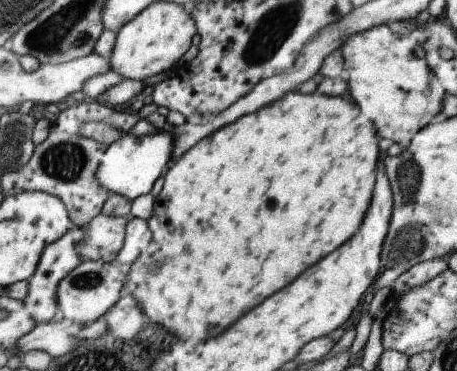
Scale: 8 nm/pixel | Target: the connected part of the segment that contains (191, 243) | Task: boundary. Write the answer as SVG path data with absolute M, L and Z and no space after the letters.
M299 89L295 92L289 92L281 98L281 100L275 100L275 102L271 102L271 104L267 104L267 106L263 106L261 110L258 110L256 113L253 112L251 114L245 114L245 116L241 116L235 122L229 123L227 126L222 126L219 130L210 134L207 138L203 138L203 140L197 142L195 146L192 146L185 154L175 160L172 165L168 168L166 173L163 176L164 186L161 190L161 193L155 197L155 208L153 210L153 215L151 219L147 221L147 226L151 228L153 231L153 240L149 242L149 244L139 253L139 258L131 264L130 267L126 268L127 272L127 280L125 280L124 288L133 296L133 298L137 298L135 302L141 306L141 310L147 314L147 318L149 318L149 322L153 322L153 324L159 324L161 328L165 328L167 332L171 332L171 334L175 334L177 338L181 338L183 342L189 342L189 344L197 344L199 340L205 340L205 338L211 338L213 334L221 334L223 330L227 330L237 318L241 318L243 314L247 314L251 308L255 308L257 304L261 304L265 298L269 298L271 294L275 294L275 292L279 292L281 288L285 288L289 282L293 282L303 270L307 270L309 266L313 266L317 260L321 260L323 256L327 256L329 252L333 252L337 246L344 245L345 242L349 240L349 237L353 238L353 235L361 230L361 224L363 224L363 216L365 216L365 212L369 210L369 204L371 204L371 198L373 198L373 187L375 184L375 172L377 172L377 158L379 158L379 144L377 144L377 138L375 138L375 134L377 134L377 130L373 128L375 126L374 122L369 120L368 116L363 116L359 110L361 108L357 108L355 104L351 104L353 102L353 98L350 96L346 96L346 98L342 98L342 96L335 96L335 98L329 98L328 95L312 92L308 94L302 94Z

